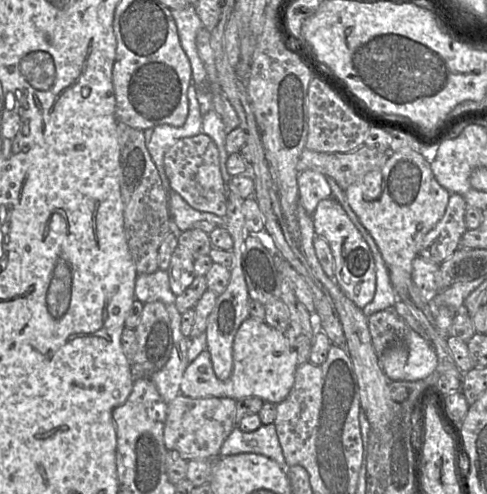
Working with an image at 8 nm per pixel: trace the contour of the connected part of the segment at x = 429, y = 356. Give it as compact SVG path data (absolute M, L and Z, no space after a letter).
M408 330L404 343L409 354L402 373L402 380L415 381L430 376L438 365L432 346L418 333Z

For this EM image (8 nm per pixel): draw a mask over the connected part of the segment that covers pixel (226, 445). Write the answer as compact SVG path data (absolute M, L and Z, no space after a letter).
M273 423L262 425L253 432L243 432L236 427L224 441L218 458L240 453L266 456L277 462L287 473L287 465Z

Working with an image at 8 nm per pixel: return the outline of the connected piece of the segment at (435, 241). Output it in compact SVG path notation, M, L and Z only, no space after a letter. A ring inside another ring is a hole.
M451 193L443 217L421 240L418 257L440 264L451 256L467 231L464 221L467 208L463 196Z

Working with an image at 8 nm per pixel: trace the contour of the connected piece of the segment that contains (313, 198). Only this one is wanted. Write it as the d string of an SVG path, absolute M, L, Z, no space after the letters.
M306 169L299 173L297 182L299 204L311 216L318 203L331 196L332 191L328 177L312 169Z

